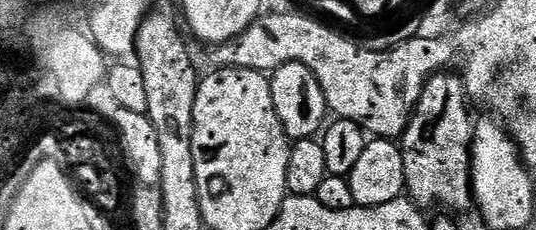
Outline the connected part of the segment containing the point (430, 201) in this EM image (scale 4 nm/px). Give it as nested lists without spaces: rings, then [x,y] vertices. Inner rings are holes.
[[[460,74],[432,75],[426,81],[407,129],[400,137],[405,189],[408,198],[422,209],[442,207],[440,210],[445,213],[462,213],[474,206],[469,160],[475,119],[469,116],[465,103],[467,96]]]

